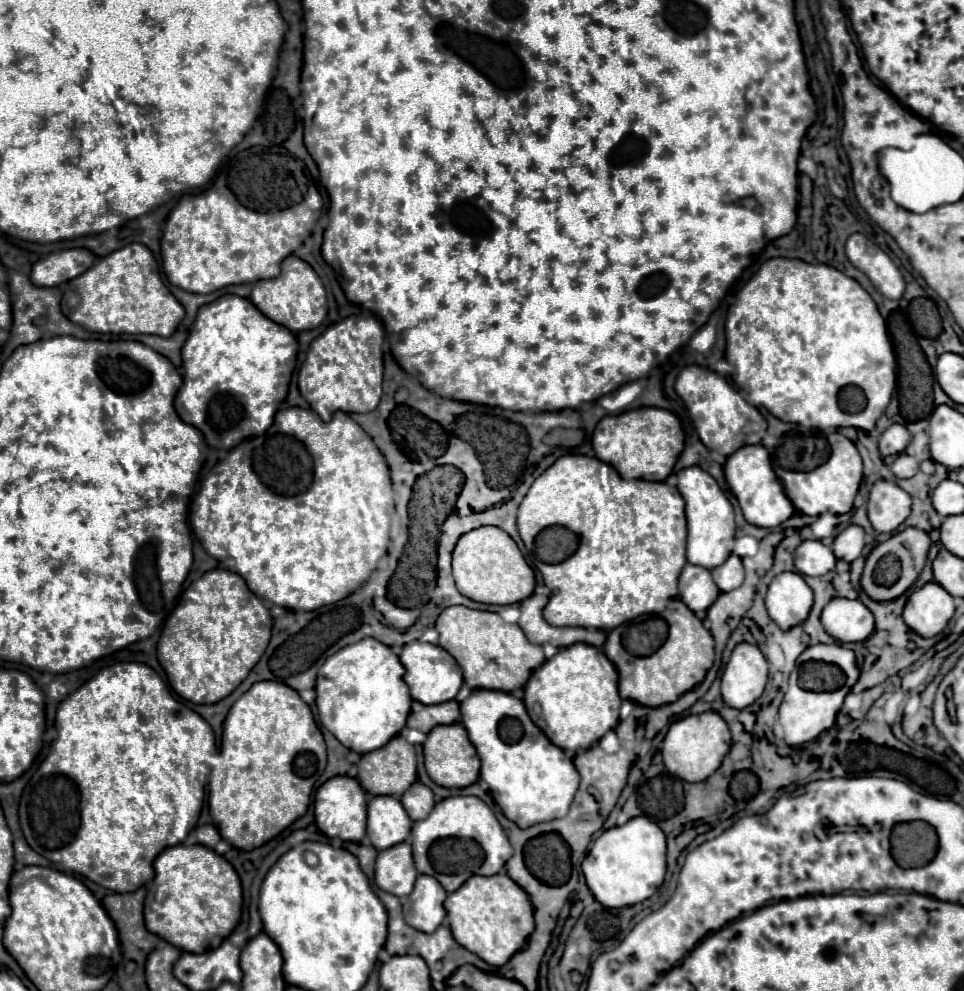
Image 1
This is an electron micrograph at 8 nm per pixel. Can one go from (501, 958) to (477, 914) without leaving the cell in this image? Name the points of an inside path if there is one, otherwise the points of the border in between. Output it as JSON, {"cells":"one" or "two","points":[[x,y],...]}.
{"cells":"one","points":[[509,950],[490,914]]}

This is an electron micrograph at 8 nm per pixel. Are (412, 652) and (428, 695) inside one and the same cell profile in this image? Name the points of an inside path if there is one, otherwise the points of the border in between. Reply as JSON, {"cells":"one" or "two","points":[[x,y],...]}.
{"cells":"one","points":[[427,689]]}

